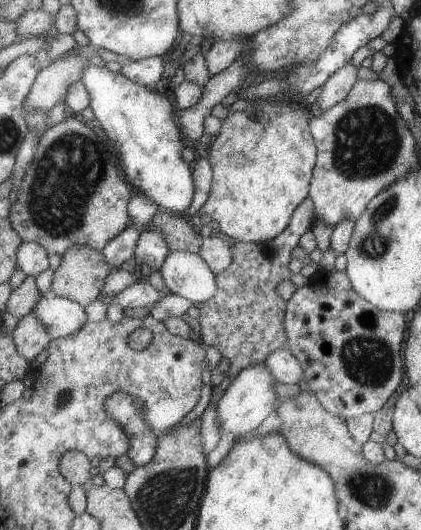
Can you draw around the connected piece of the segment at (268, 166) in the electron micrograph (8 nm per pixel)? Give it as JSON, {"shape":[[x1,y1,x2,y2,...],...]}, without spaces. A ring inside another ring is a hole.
{"shape":[[281,95,281,97,273,97,273,99,268,99,267,101,255,99,248,102,253,103,253,106,256,107,257,115,251,117,249,113,245,112,233,112,229,114,222,123,221,134,217,135,215,141,212,143,209,155,209,161,214,169,212,188,207,201,204,203,203,207,199,209,198,213,209,215,213,220,219,223,219,230,230,238,235,239,236,242,266,244,281,235,281,233,284,233,285,229,289,228,296,210,300,208,307,197,310,197,310,186,312,185,314,170,316,169,318,161,318,148,316,139,313,138,312,130,310,129,311,113,307,107,301,103,300,98,290,100]]}

